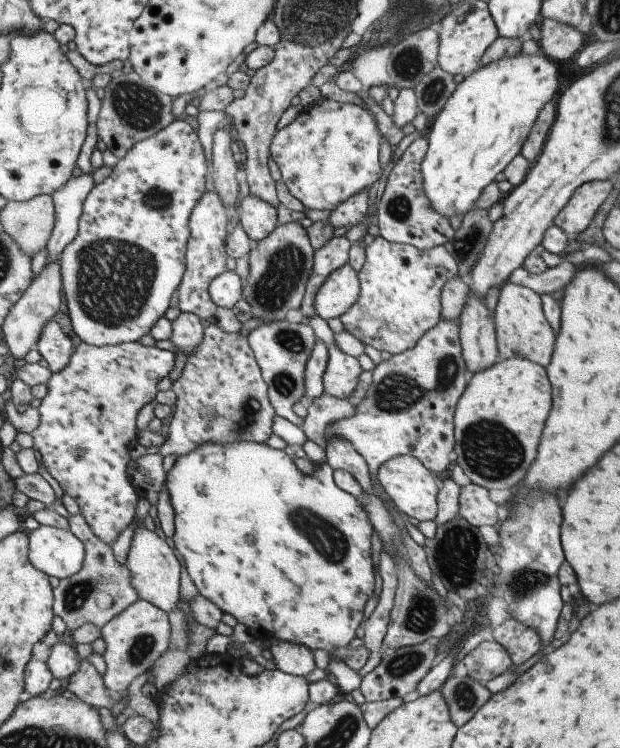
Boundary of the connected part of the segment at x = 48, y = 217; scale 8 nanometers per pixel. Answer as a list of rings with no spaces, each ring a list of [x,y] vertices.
[[[49,194],[27,201],[10,201],[1,212],[4,230],[21,249],[33,256],[47,245],[55,225],[55,206]]]

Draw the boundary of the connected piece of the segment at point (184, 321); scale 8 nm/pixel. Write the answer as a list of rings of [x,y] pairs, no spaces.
[[[181,312],[172,321],[173,333],[171,340],[174,344],[174,352],[183,350],[187,356],[203,341],[205,328],[202,327],[201,318],[194,313]]]

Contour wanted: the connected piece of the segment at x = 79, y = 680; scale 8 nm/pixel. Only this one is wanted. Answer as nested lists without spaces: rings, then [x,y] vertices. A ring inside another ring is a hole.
[[[88,659],[80,660],[78,670],[69,679],[67,690],[89,705],[109,708],[104,689],[103,678],[94,665]]]

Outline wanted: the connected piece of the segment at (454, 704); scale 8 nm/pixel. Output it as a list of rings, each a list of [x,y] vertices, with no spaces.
[[[450,678],[441,691],[449,708],[452,722],[459,729],[492,698],[486,685],[470,678]]]

